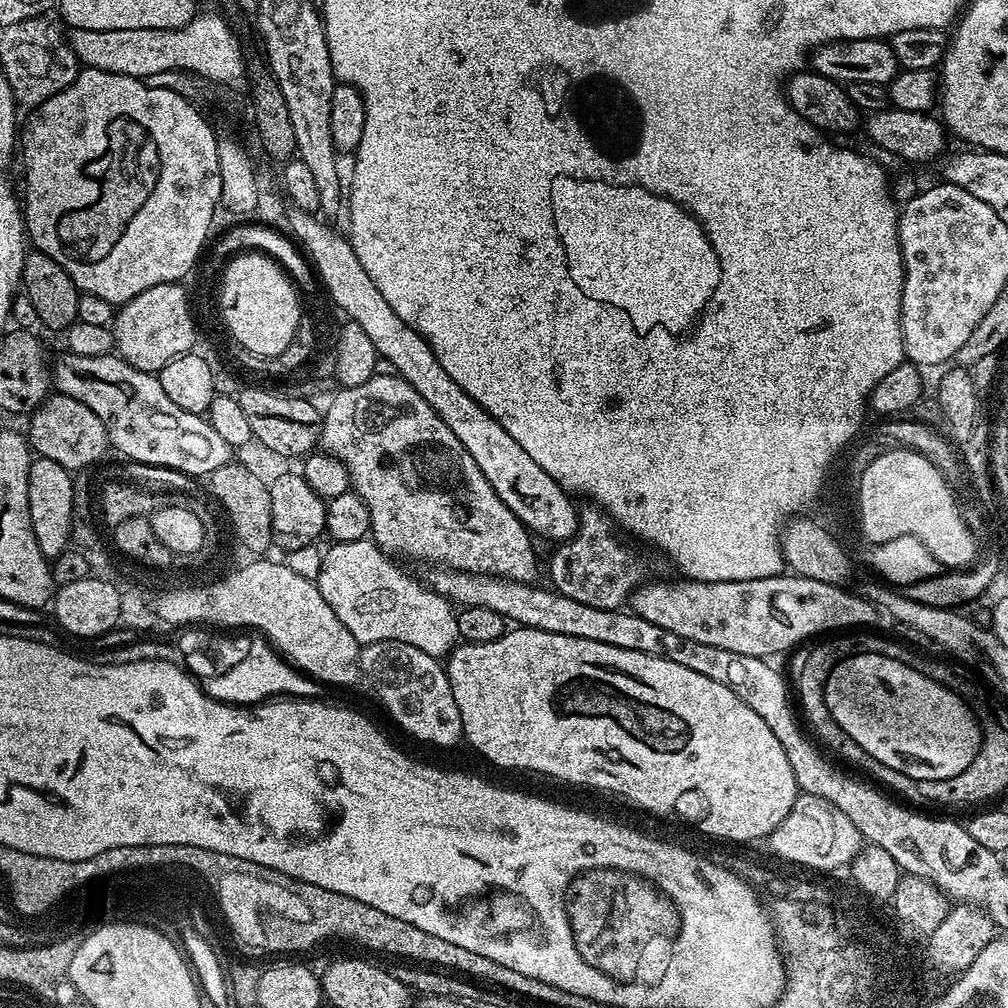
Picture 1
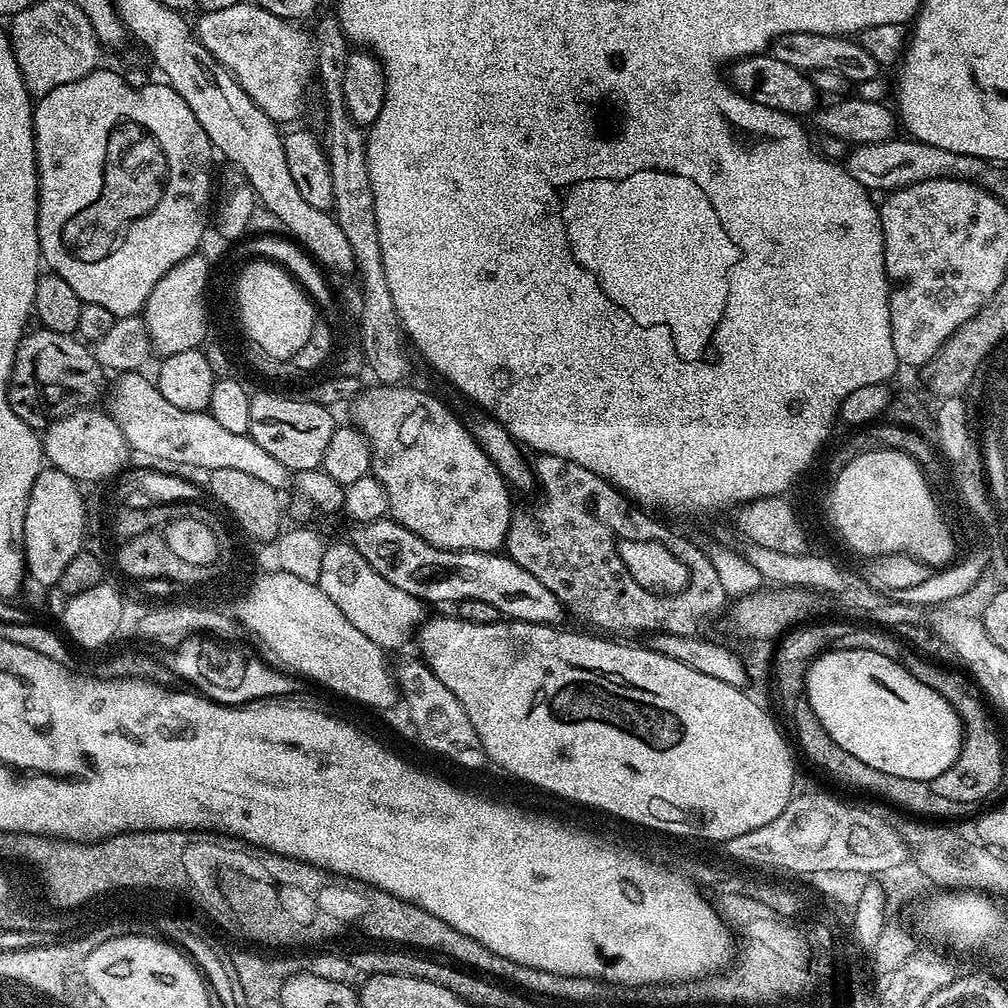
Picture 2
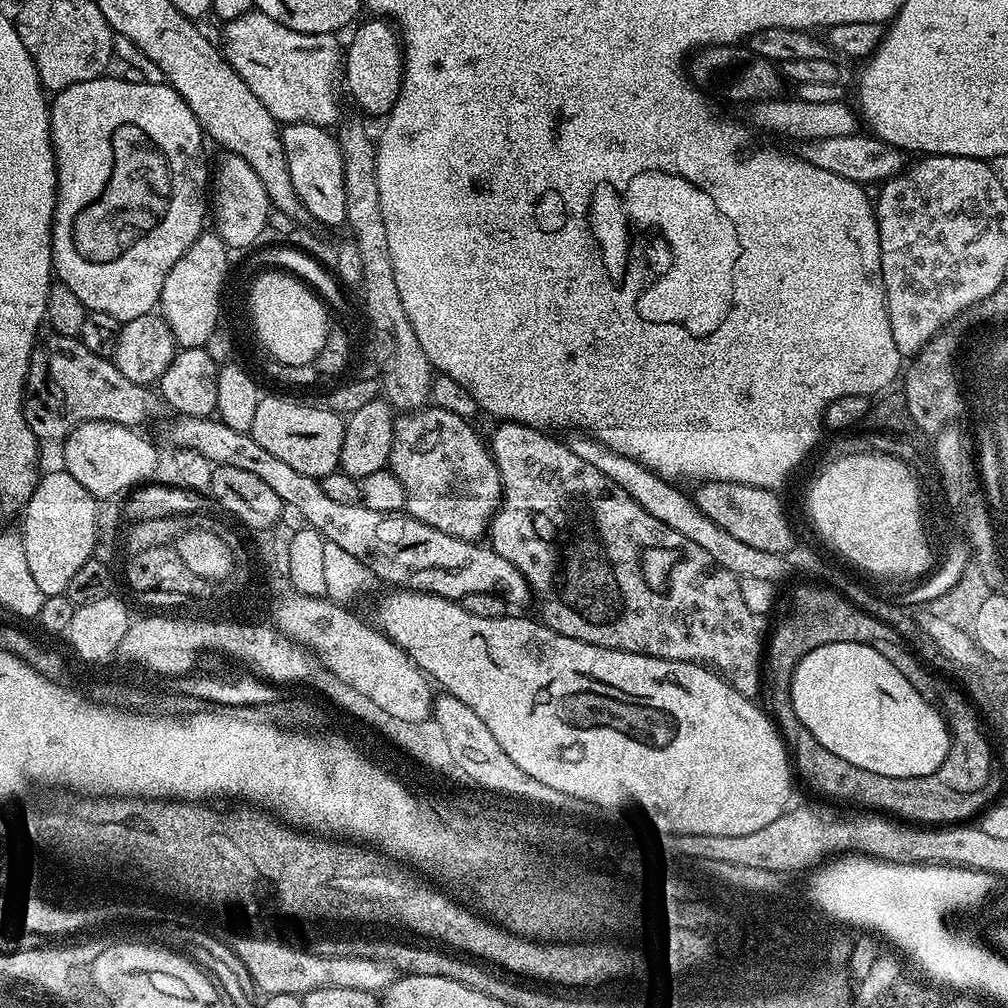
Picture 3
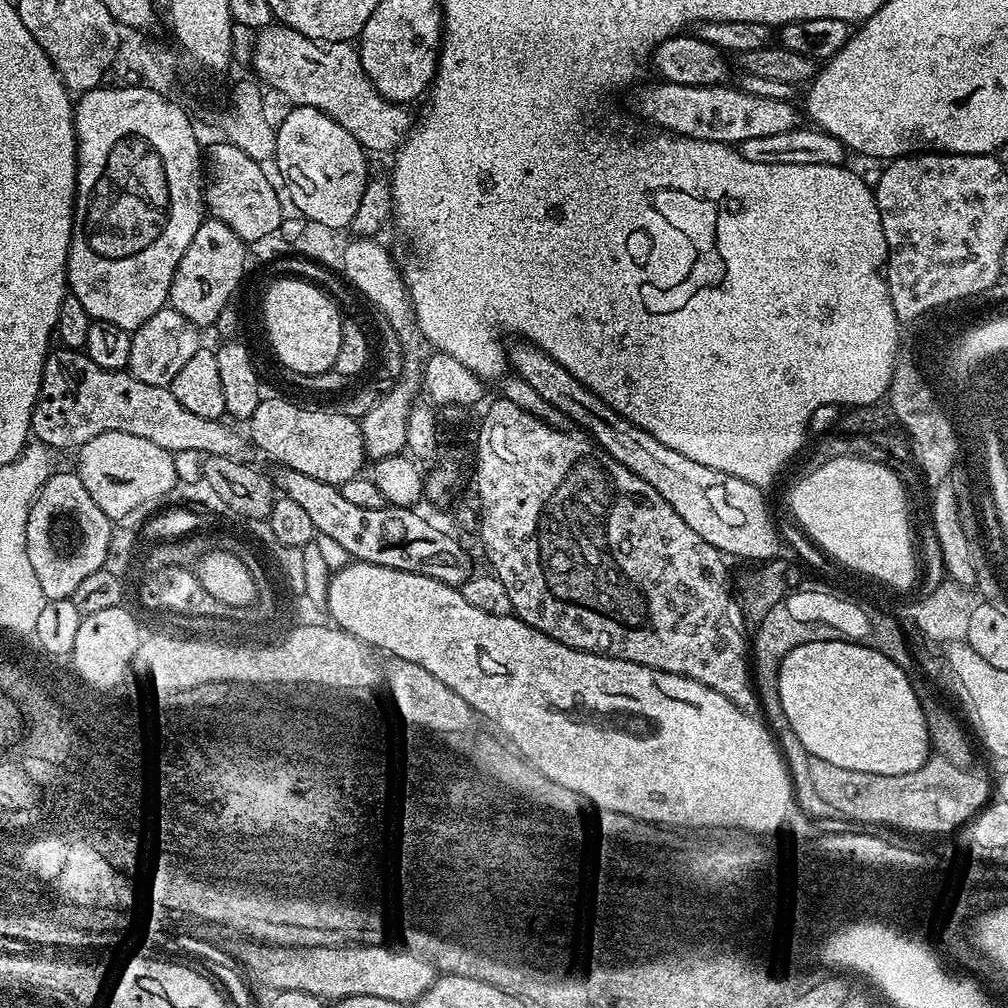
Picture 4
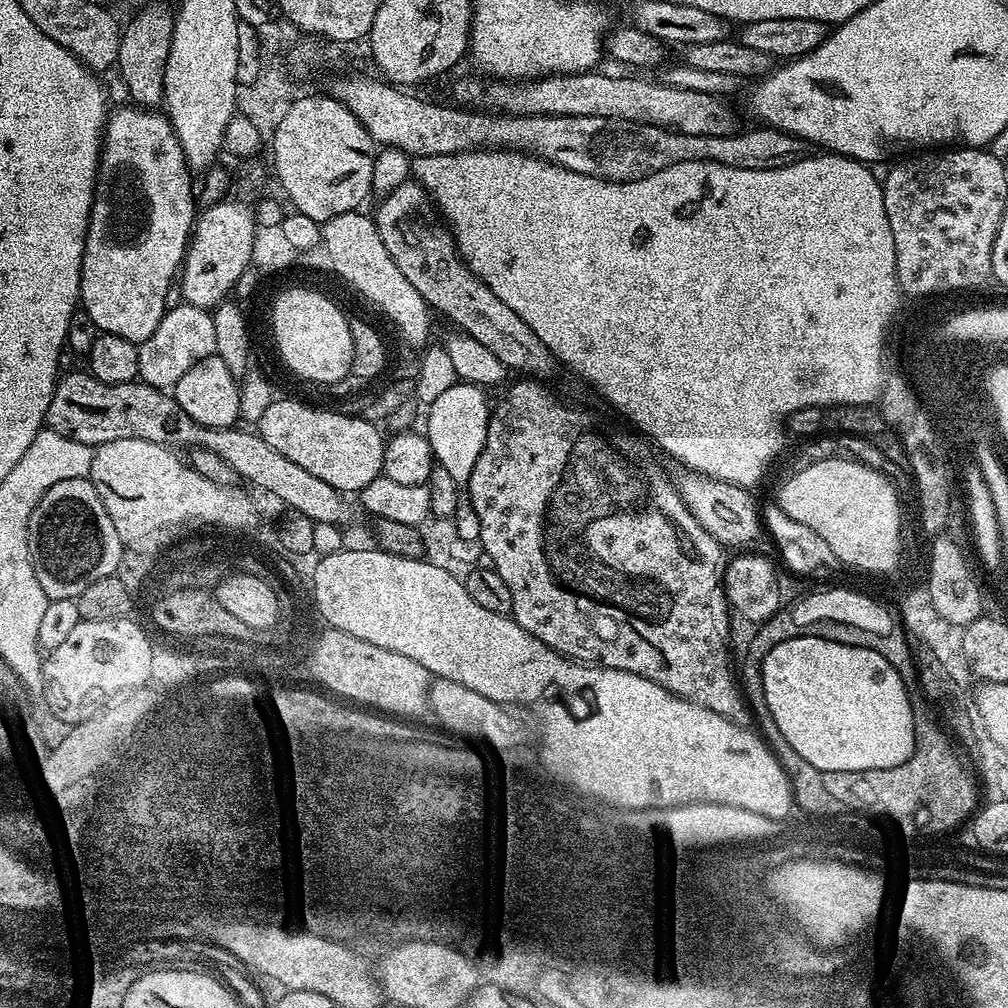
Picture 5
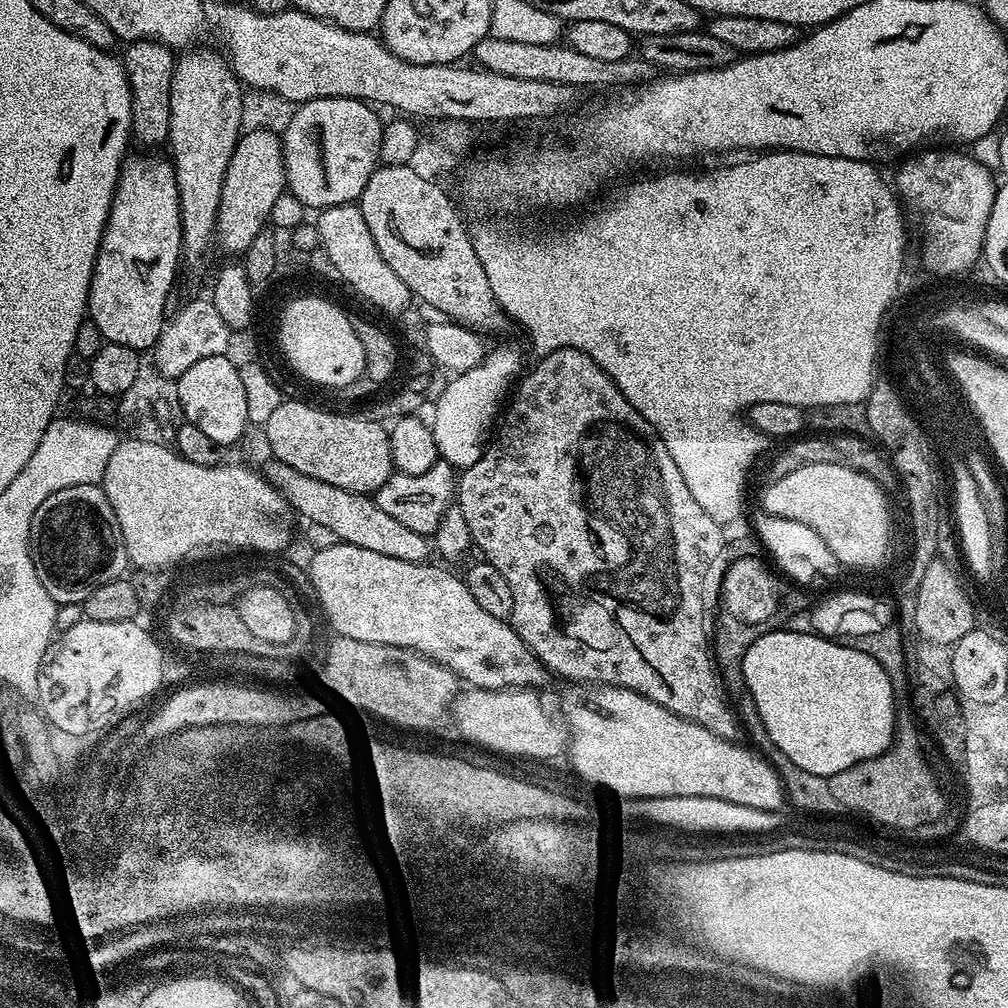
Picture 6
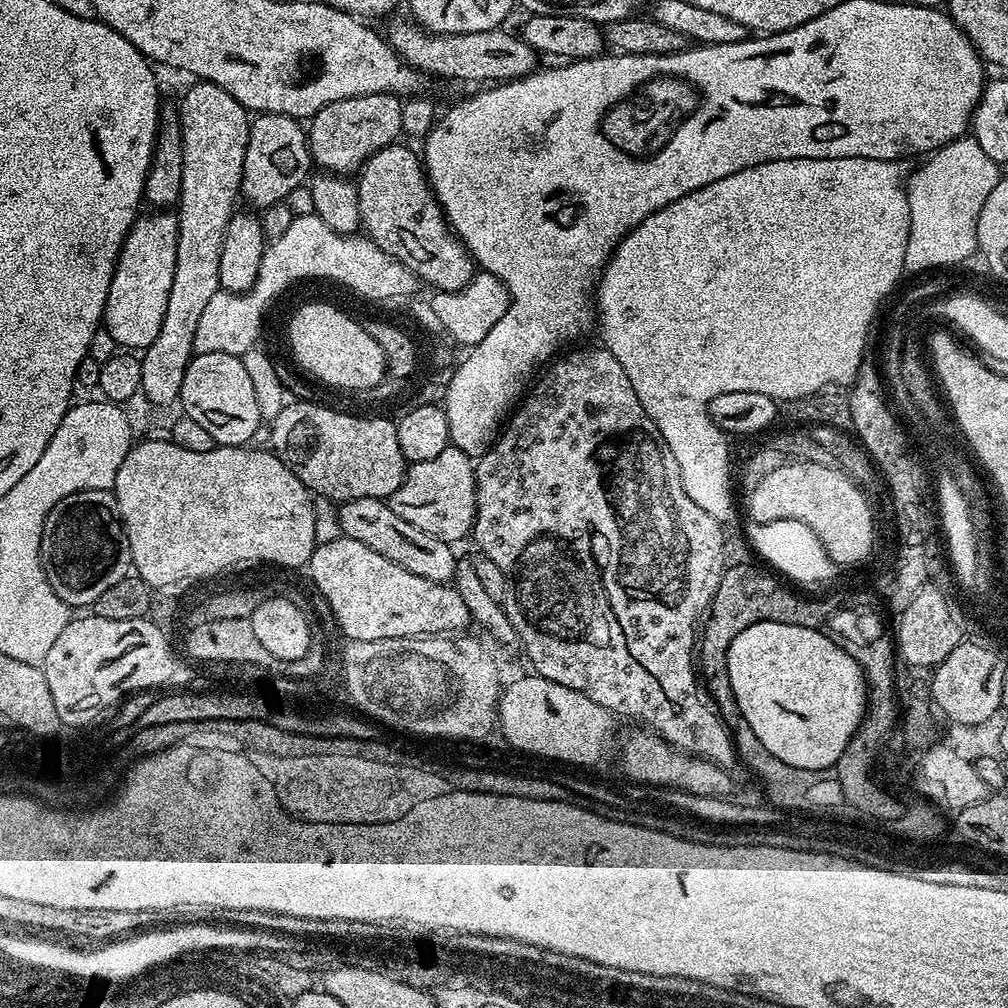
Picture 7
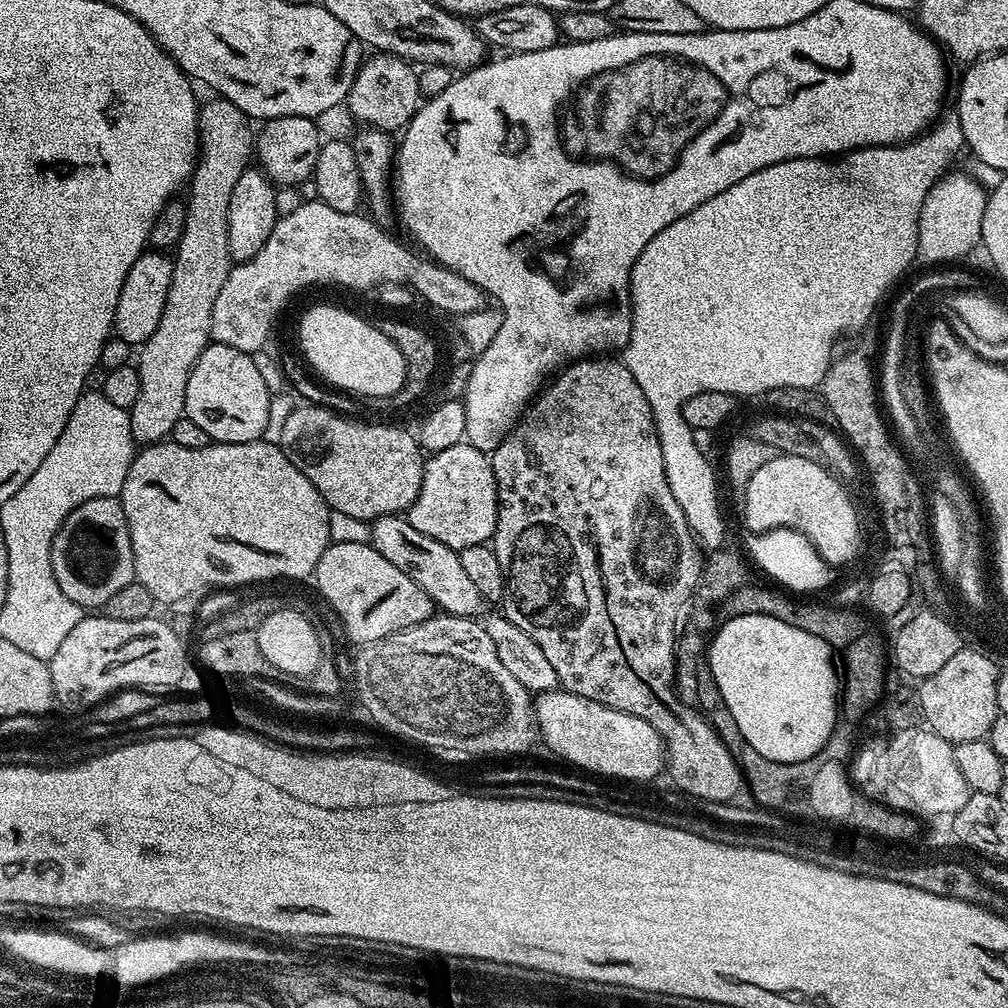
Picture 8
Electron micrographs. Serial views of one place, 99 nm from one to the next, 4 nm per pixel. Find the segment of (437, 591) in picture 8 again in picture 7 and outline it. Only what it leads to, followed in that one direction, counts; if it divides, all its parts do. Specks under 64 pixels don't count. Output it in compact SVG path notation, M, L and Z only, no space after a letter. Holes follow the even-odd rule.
M358 498L345 500L339 505L340 531L343 535L354 538L354 542L362 542L362 546L370 546L374 554L382 554L390 562L402 566L402 570L410 570L410 574L418 574L418 578L433 580L439 584L451 581L455 574L457 553L453 545L442 542L423 530L417 530L394 514L394 510L384 500L374 498Z

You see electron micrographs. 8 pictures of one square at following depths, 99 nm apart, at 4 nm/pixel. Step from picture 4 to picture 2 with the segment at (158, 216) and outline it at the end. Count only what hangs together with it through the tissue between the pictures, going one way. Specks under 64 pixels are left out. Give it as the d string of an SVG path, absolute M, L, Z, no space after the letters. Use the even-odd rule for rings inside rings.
M116 120L116 128L108 128L108 148L100 148L100 196L104 196L104 220L112 224L108 232L128 232L128 224L140 224L156 212L156 204L172 192L172 172L168 172L168 152L152 140L152 132L136 120ZM156 156L156 160L152 160ZM112 180L116 180L116 208L112 208ZM148 204L152 208L148 208ZM124 224L124 228L120 228Z

